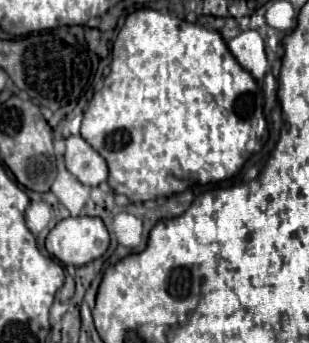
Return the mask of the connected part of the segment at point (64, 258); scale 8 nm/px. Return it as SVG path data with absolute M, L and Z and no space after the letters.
M66 217L46 237L46 249L64 265L82 267L106 253L108 231L100 217Z

